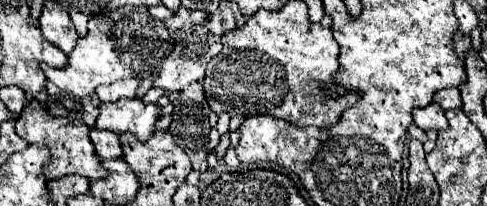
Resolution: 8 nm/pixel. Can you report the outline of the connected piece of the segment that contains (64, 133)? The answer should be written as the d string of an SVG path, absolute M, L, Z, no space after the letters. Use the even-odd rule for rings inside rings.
M30 99L30 103L24 107L20 119L16 121L16 133L26 143L44 143L48 145L52 159L48 165L44 165L46 179L58 179L60 175L82 175L88 179L104 179L108 171L102 167L100 159L96 157L90 141L90 127L84 127L78 119L66 119L66 117L54 117L50 115L36 99Z

